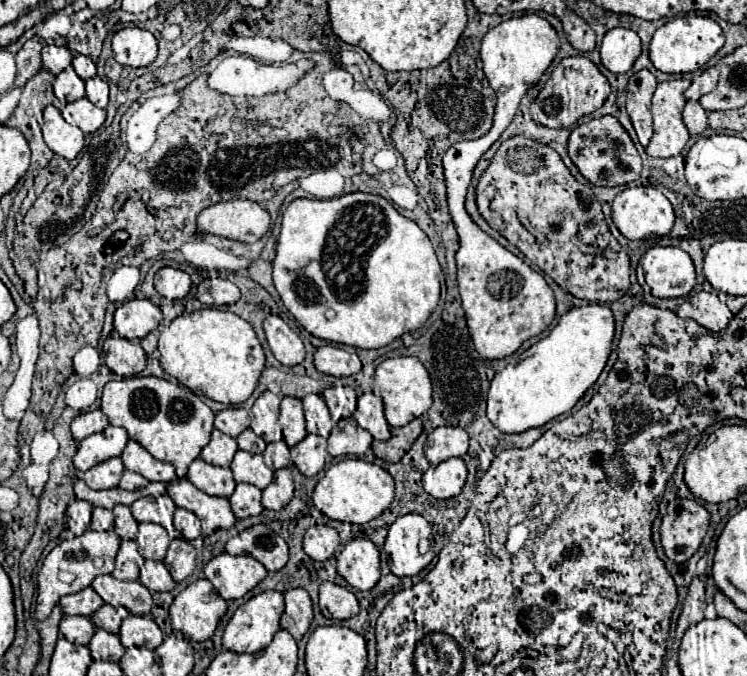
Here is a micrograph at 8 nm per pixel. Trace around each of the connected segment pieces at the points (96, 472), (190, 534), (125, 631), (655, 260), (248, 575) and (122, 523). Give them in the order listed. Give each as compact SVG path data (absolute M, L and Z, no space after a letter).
M110 458L110 460L104 460L104 462L96 464L94 468L86 470L82 474L82 478L92 490L108 490L108 488L118 486L122 472L124 472L122 460L120 458Z
M176 508L173 518L174 528L180 532L180 536L184 540L196 540L202 536L200 532L200 520L190 512L190 510L184 510L184 508Z
M132 614L122 622L118 636L124 648L138 646L138 648L154 650L164 640L162 630L150 616L132 616Z
M650 248L638 262L638 284L654 298L688 296L696 284L690 256L682 248Z
M222 552L204 566L204 576L224 600L236 600L266 578L266 568L252 556L232 556Z
M116 504L116 506L114 506L114 532L116 532L122 540L134 540L134 538L136 538L138 522L134 520L130 508L124 506L124 504Z

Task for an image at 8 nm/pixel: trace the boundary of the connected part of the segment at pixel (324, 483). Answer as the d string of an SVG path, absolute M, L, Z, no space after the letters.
M348 458L332 464L326 470L326 474L318 480L314 488L312 500L314 500L314 506L332 520L366 524L372 518L380 516L394 500L394 480L384 468L372 462L364 462L360 458Z

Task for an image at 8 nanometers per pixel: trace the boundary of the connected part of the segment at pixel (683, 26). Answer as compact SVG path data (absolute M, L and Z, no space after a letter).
M696 14L680 16L664 26L660 26L650 42L650 60L656 70L666 74L686 74L694 72L708 64L708 60L724 46L724 34L722 28L712 20Z

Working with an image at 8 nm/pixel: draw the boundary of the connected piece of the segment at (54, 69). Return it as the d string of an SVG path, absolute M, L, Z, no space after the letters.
M48 44L42 50L42 64L48 72L60 74L64 68L68 68L72 62L72 52L66 46L56 46Z

